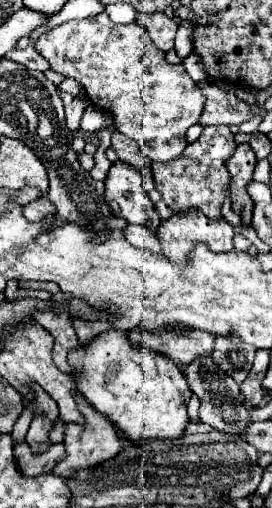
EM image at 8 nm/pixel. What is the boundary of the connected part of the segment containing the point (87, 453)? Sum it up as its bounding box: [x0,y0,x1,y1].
[52,395,124,479]

